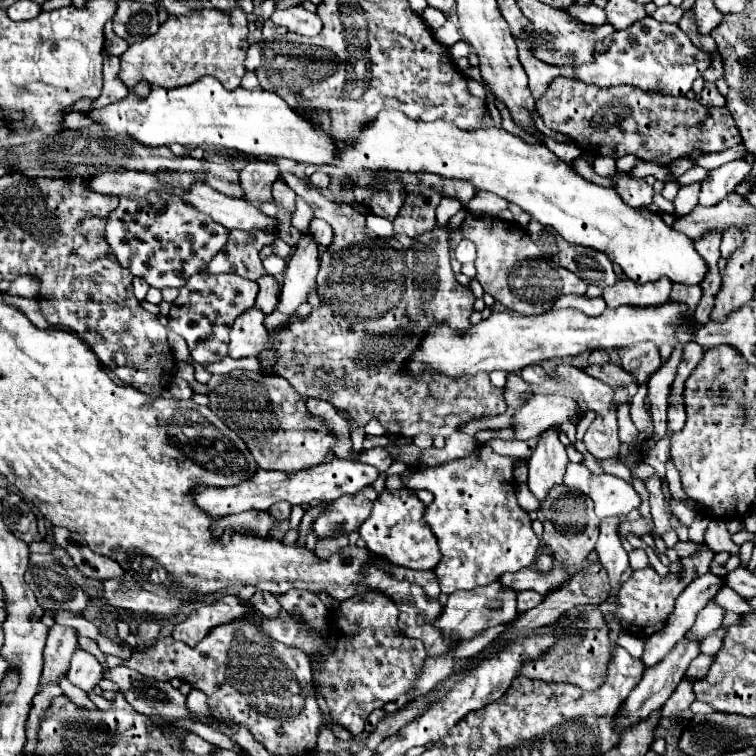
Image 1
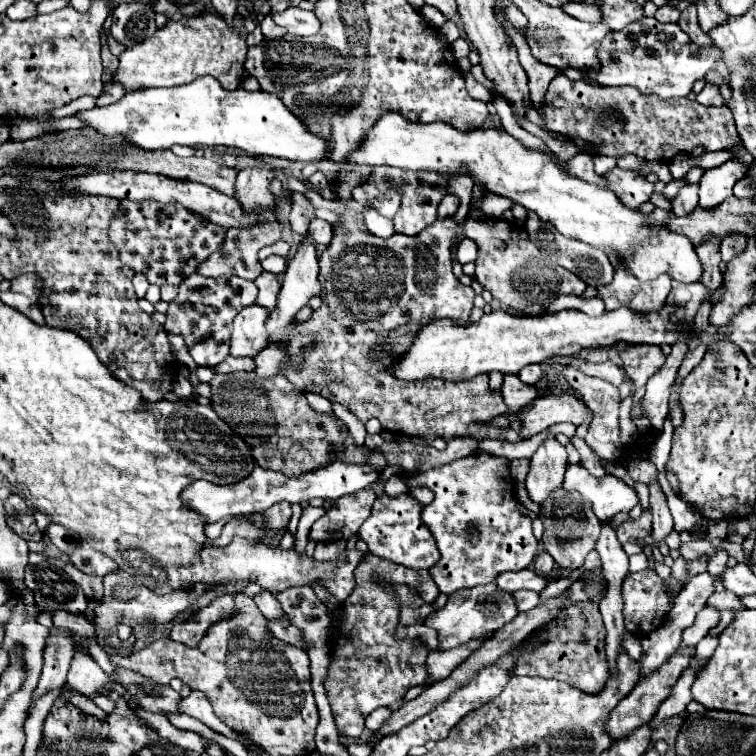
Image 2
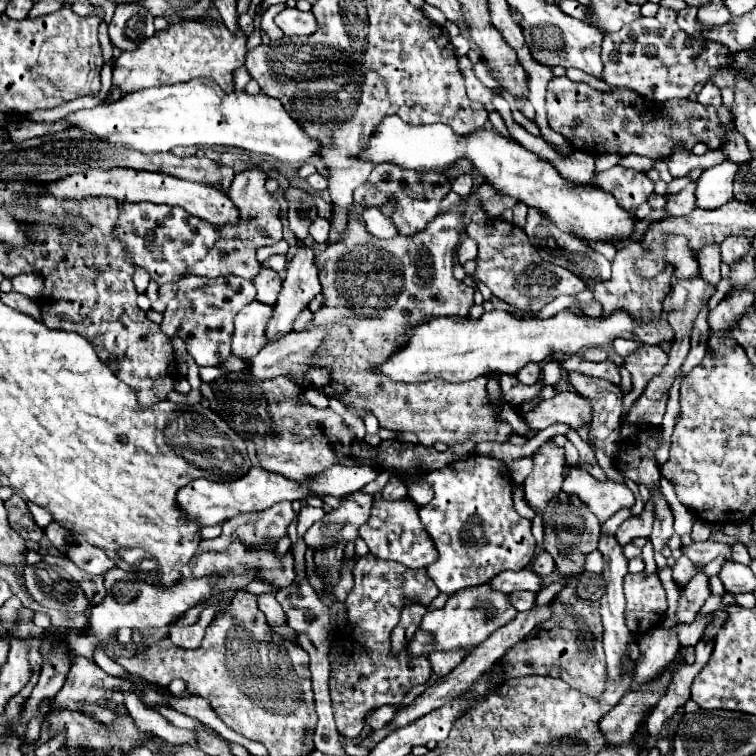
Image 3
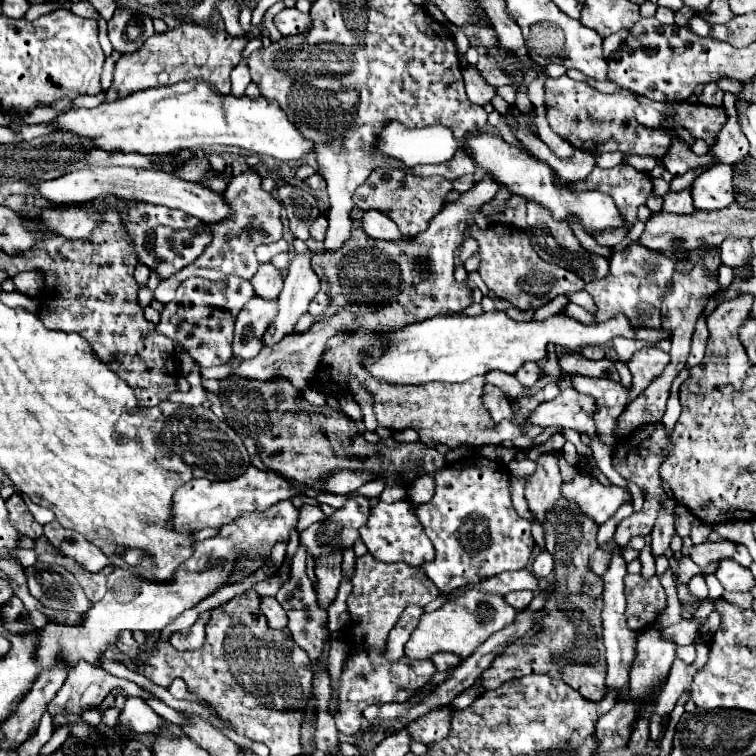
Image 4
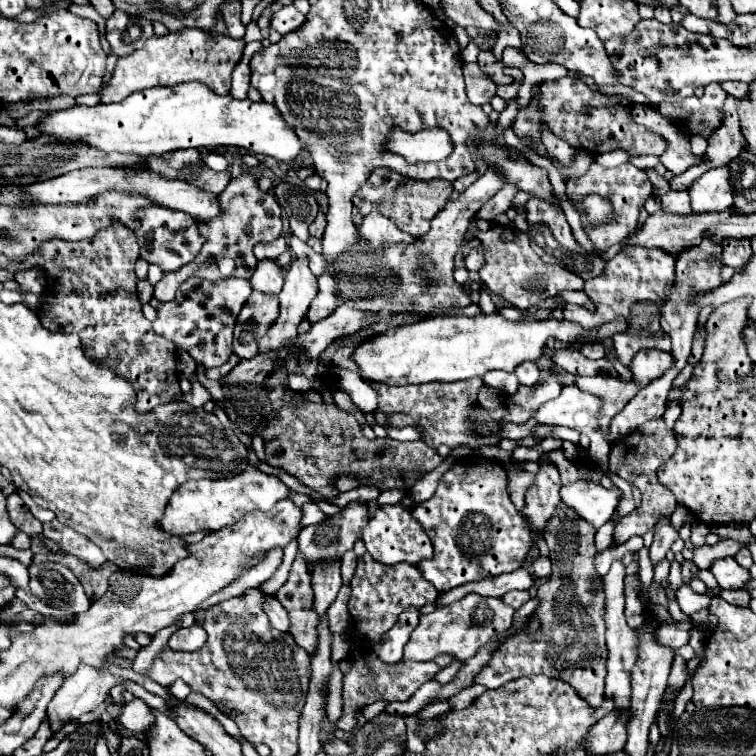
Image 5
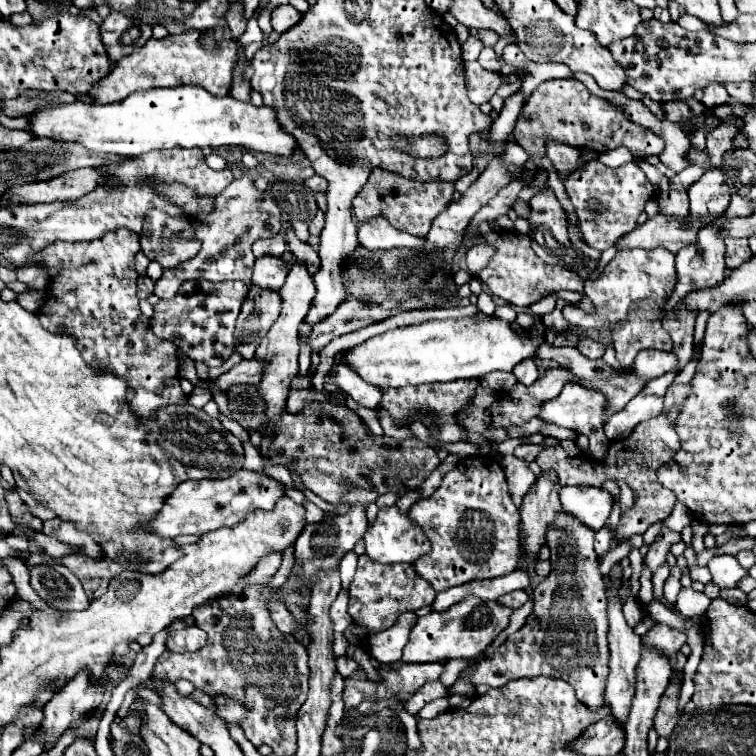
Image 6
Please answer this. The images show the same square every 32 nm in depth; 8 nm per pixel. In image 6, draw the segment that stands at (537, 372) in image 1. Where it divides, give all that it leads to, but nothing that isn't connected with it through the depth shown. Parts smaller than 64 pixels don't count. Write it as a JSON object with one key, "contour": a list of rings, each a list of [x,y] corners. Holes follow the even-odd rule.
{"contour":[[[526,358],[524,362],[516,364],[516,368],[514,368],[514,376],[518,378],[518,382],[524,382],[524,384],[528,386],[528,384],[536,382],[536,378],[540,376],[540,372],[538,372],[534,360],[532,360],[532,358]]]}

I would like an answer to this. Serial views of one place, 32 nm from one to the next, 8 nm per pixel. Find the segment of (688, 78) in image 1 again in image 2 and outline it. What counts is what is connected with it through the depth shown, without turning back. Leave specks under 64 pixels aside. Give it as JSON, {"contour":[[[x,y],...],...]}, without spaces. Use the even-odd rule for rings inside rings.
{"contour":[[[642,18],[642,20],[628,24],[626,28],[618,30],[618,32],[608,32],[600,44],[600,66],[602,66],[600,74],[584,72],[584,76],[596,80],[602,86],[632,86],[648,96],[680,98],[680,96],[688,96],[692,92],[692,86],[696,80],[706,78],[706,74],[716,66],[720,54],[722,54],[722,50],[714,44],[706,46],[706,48],[694,44],[690,40],[690,36],[686,32],[682,32],[682,28],[678,24],[660,24],[660,22],[656,22],[656,18]]]}

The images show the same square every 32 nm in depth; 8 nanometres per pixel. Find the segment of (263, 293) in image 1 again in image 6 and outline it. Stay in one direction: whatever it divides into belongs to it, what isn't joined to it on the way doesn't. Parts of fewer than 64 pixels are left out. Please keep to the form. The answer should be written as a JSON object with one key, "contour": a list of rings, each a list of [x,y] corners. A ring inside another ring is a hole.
{"contour":[[[260,256],[254,262],[254,274],[252,274],[252,282],[258,284],[260,288],[268,288],[268,290],[280,290],[286,276],[288,276],[290,264],[284,262],[280,256]]]}

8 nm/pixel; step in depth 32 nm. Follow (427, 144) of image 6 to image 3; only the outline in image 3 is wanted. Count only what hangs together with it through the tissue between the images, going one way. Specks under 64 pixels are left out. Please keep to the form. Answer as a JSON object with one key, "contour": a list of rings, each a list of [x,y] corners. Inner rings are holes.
{"contour":[[[396,116],[384,118],[378,126],[376,134],[368,150],[364,150],[362,158],[370,162],[390,162],[400,168],[418,170],[418,168],[440,168],[452,166],[456,158],[468,158],[474,168],[498,190],[504,192],[526,206],[534,206],[552,218],[558,228],[568,230],[576,236],[584,236],[592,242],[622,242],[630,238],[634,232],[634,218],[618,206],[612,194],[578,182],[564,180],[552,164],[538,158],[536,154],[522,148],[516,140],[504,138],[494,132],[474,132],[470,136],[458,136],[450,126],[444,124],[428,124],[428,126],[408,126]]]}

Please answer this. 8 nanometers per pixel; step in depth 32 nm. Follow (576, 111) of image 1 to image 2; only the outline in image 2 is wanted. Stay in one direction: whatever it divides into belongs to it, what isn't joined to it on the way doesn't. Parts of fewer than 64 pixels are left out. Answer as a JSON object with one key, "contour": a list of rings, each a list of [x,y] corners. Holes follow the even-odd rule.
{"contour":[[[556,76],[550,82],[548,92],[558,92],[558,96],[548,96],[550,100],[546,100],[550,106],[550,112],[546,112],[548,130],[572,140],[582,152],[606,152],[606,156],[616,158],[636,154],[652,162],[672,160],[678,152],[690,154],[696,146],[704,146],[706,150],[726,150],[738,142],[728,106],[712,108],[688,98],[644,98],[644,94],[628,86],[598,88],[588,86],[582,80],[568,80],[566,76]]]}

